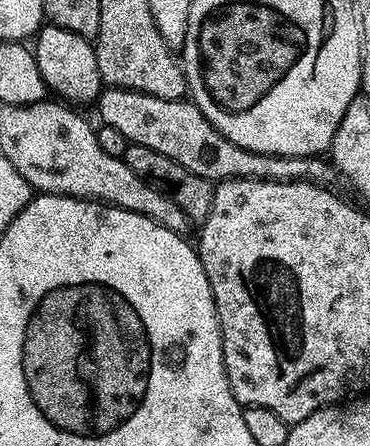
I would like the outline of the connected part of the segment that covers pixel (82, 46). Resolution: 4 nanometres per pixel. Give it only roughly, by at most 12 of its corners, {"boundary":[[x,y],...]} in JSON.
{"boundary":[[41,25],[38,72],[57,99],[95,103],[102,83],[95,45]]}

